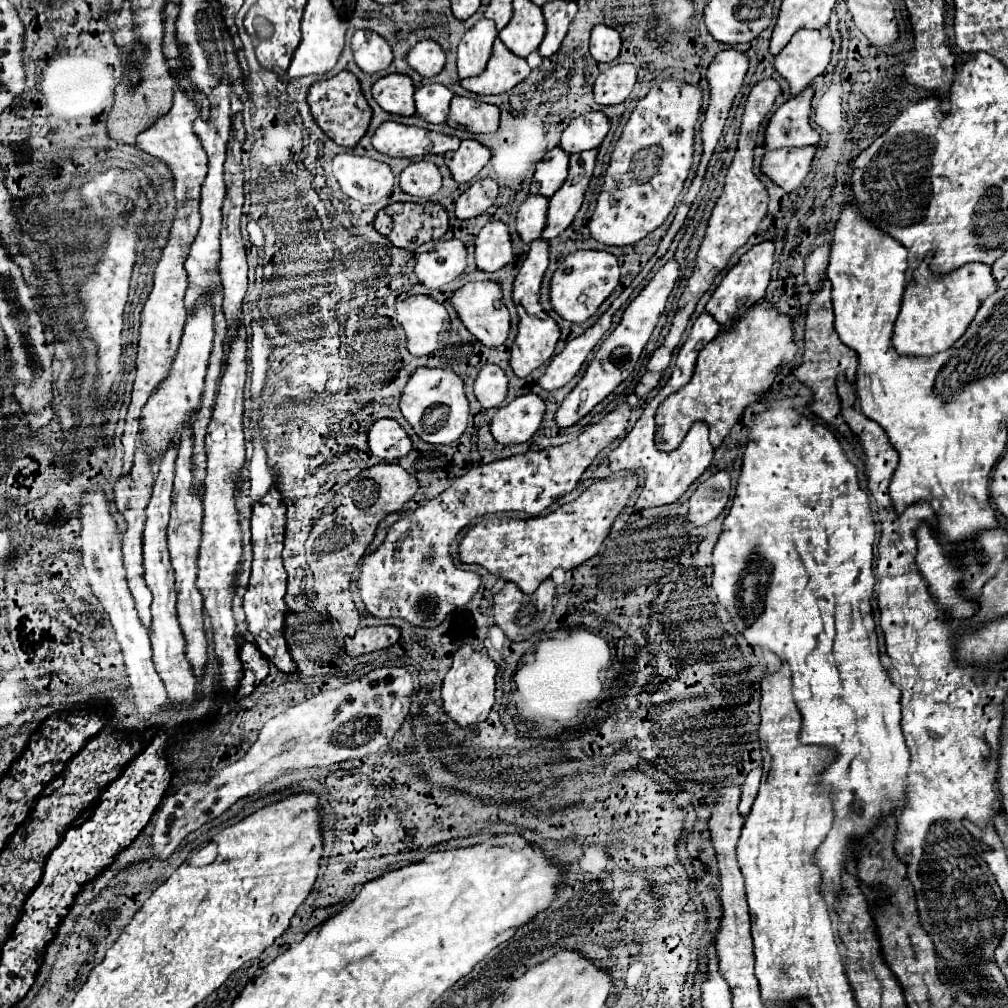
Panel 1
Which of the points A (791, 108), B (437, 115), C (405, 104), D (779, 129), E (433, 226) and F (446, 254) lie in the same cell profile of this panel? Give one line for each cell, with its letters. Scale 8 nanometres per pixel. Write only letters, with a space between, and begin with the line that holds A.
A D
B
C
E
F

